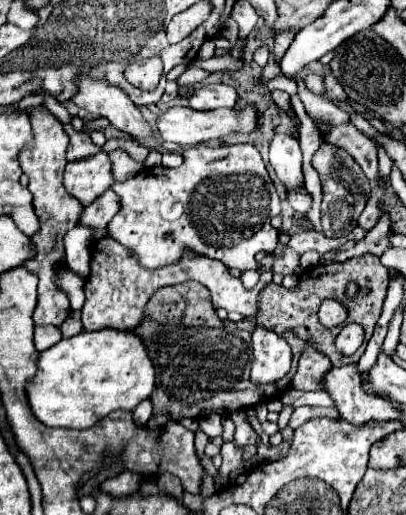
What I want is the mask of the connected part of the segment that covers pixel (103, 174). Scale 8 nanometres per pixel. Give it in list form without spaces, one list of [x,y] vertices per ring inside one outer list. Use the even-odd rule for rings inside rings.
[[[98,152],[94,158],[68,162],[62,182],[64,182],[64,188],[74,198],[78,198],[82,206],[90,206],[114,184],[114,178],[110,174],[108,154]]]

